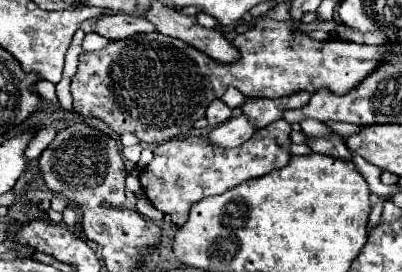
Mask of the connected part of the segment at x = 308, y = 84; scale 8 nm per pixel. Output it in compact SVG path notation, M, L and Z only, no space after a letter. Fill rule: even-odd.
M267 16L257 18L255 26L243 34L237 34L231 44L239 50L239 58L227 64L213 60L183 40L169 38L161 32L131 36L127 40L109 42L101 50L83 52L79 56L77 74L71 78L73 108L77 114L103 120L117 134L131 132L147 144L163 144L167 140L187 136L187 132L193 128L193 122L203 118L207 106L215 98L221 98L229 86L237 88L249 98L281 98L299 90L315 92L319 88L329 88L335 94L347 94L351 88L355 88L355 84L359 84L359 80L363 80L363 76L369 76L379 66L379 60L385 54L383 46L365 46L343 40L317 42L301 34L295 20L277 22Z

